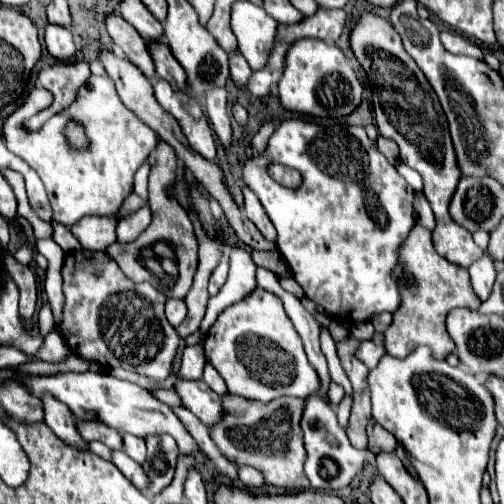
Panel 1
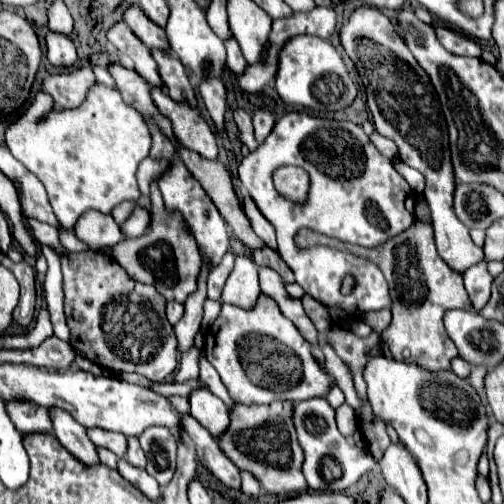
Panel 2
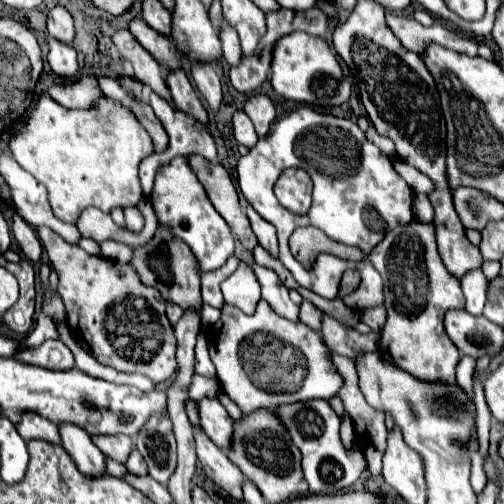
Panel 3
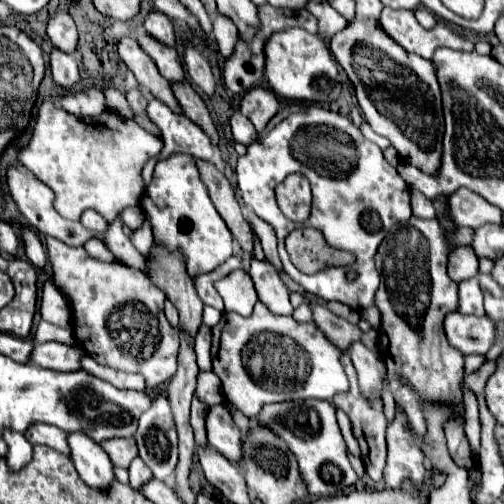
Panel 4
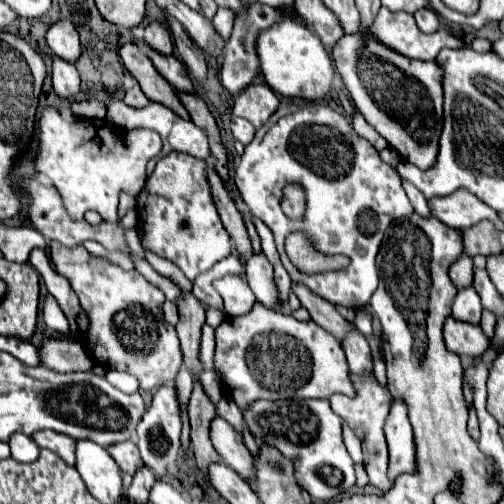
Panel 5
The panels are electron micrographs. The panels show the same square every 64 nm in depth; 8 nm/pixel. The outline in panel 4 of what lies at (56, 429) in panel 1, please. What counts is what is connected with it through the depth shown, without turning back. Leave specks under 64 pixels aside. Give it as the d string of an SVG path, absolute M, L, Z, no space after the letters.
M70 432L68 446L70 458L86 484L92 484L92 488L108 488L114 482L112 462L98 442L88 440L84 432Z

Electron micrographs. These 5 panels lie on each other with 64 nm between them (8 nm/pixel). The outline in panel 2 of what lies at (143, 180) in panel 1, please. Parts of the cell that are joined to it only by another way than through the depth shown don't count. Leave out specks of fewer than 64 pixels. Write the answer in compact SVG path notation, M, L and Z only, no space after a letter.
M146 158L140 166L138 166L138 172L136 172L136 178L138 178L138 188L140 188L140 194L142 196L148 196L150 194L150 182L152 178L156 178L156 174L160 174L164 170L164 160L152 160L152 158Z

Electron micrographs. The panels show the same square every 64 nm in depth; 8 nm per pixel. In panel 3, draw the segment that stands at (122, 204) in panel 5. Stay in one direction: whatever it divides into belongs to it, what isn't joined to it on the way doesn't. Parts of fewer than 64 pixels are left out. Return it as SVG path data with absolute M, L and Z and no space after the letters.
M108 240L108 242L102 242L100 248L102 248L102 256L108 256L112 260L120 260L122 264L128 264L132 258L132 248L126 244L116 244L116 242Z

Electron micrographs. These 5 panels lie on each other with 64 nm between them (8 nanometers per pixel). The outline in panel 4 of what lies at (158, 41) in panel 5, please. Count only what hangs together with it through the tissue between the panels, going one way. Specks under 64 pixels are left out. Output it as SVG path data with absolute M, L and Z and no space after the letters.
M150 10L150 14L144 20L144 28L148 34L152 34L156 40L160 40L166 46L176 44L176 32L174 32L174 22L162 14L160 10Z

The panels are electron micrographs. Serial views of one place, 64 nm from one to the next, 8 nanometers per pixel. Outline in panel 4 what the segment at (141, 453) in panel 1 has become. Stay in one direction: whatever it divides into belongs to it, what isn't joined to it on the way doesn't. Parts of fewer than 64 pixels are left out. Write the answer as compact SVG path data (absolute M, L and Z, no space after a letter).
M140 456L132 460L132 464L130 464L128 472L130 472L130 486L132 486L134 490L140 490L140 484L144 484L144 480L152 478L150 468L146 468L146 464L142 462L142 458L140 458Z

